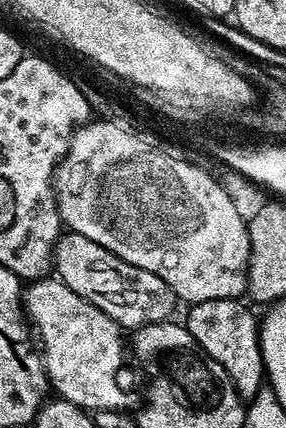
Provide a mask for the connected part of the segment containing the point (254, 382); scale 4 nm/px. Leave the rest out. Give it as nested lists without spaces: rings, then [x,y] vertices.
[[[241,299],[237,300],[199,300],[189,305],[190,313],[184,319],[184,327],[192,334],[192,338],[198,340],[198,345],[207,352],[212,359],[228,374],[233,380],[234,388],[243,401],[249,402],[258,395],[258,391],[264,386],[266,380],[266,367],[262,361],[262,351],[258,345],[258,330],[260,327],[259,317],[253,316],[248,309],[242,305]]]

